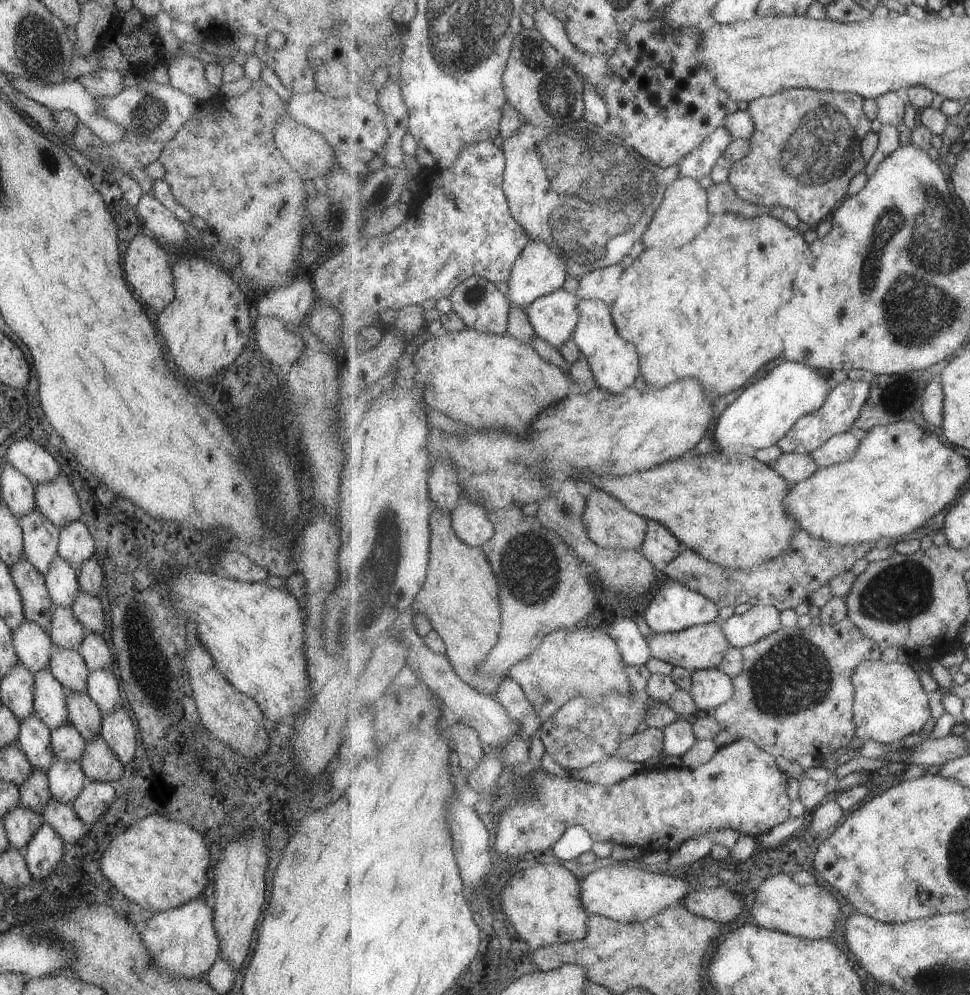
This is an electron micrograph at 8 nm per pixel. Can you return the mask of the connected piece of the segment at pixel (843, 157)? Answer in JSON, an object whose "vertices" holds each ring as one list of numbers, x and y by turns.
{"vertices":[[787,89,783,92,771,95,770,97,759,97,753,102,750,102,747,110,751,117,753,117,756,129,753,136,749,139,752,147,750,153,744,156,741,160,731,164,731,169,728,175,729,182,735,187,738,195,746,201,751,201,756,205,767,205,770,207,782,206,795,210,798,212,801,221,808,224,811,229,817,228,824,219,829,218,829,214,841,205,841,202,848,197,847,190,849,184,857,174,866,168,868,162,862,153,862,142,871,132,871,120,865,116,863,112,863,96,855,93,844,93,835,91,822,91,821,89]]}

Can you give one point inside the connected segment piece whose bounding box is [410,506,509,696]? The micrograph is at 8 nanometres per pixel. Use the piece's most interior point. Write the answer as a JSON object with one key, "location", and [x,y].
{"location":[461,597]}

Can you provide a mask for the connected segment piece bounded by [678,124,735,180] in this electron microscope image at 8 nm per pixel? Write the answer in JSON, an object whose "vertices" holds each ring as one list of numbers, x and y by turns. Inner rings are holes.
{"vertices":[[721,125,707,140,704,140,689,156,678,162,680,177,693,177,703,180,711,176,717,160,723,157,727,147,735,140,730,129]]}

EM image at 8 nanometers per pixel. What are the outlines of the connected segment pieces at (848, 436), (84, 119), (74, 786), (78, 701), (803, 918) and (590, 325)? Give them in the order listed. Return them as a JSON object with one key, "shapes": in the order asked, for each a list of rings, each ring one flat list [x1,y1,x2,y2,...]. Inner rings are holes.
{"shapes":[[[853,430,833,436,823,446,810,455,820,467,832,467,853,460,858,453,862,440]],[[8,78,11,86,13,86,21,94,24,94,27,98,46,106,51,111,68,110,77,116,78,122,82,122,91,133,96,137,99,137,103,142,114,143,121,140,126,140,125,132,120,126,117,126,114,122,103,118,96,110,96,100,89,93,81,87,79,81,63,81,56,85,42,85,37,84,34,81,27,79,13,79]],[[53,759,46,772,50,795,57,802,71,805,79,791,89,782,79,763]],[[66,692,66,709,68,722,75,727,86,742,92,741,99,735,102,723,100,710,86,692]],[[783,873,758,882,753,916,753,922,774,931,796,937,827,939,837,930,841,902,827,888,816,883,799,884,793,876]],[[591,299,584,300,579,303,578,311,581,318,573,340,587,357,596,376,597,386,618,395,623,394,626,388,637,380,637,376,642,374,638,348,619,334,610,304]]]}

